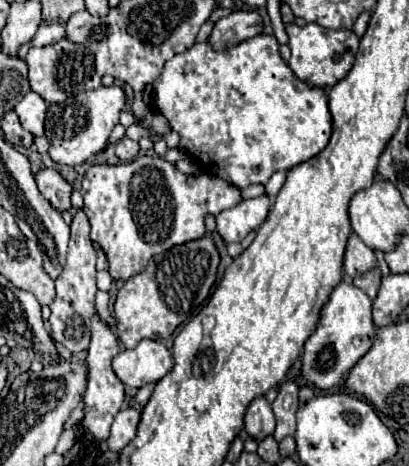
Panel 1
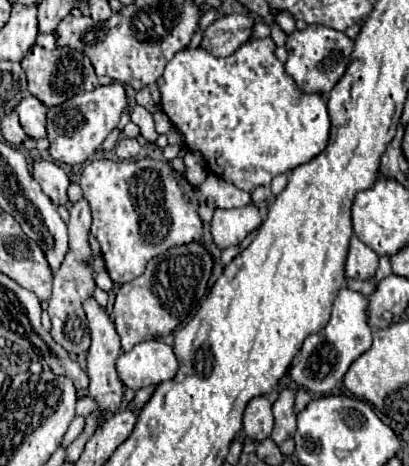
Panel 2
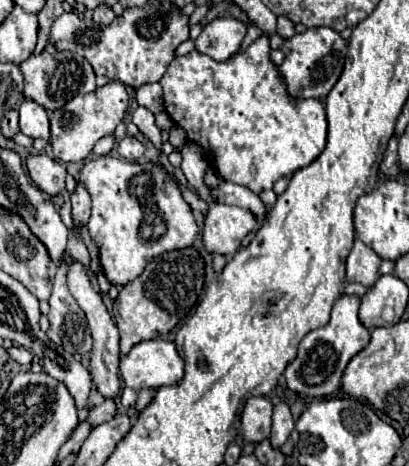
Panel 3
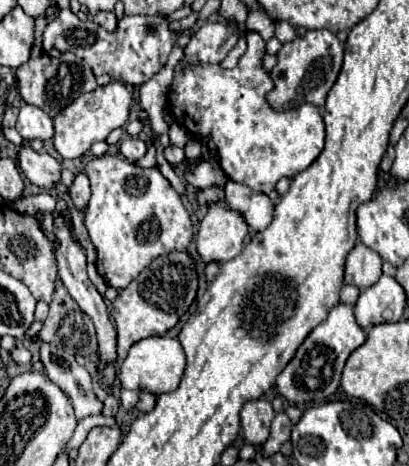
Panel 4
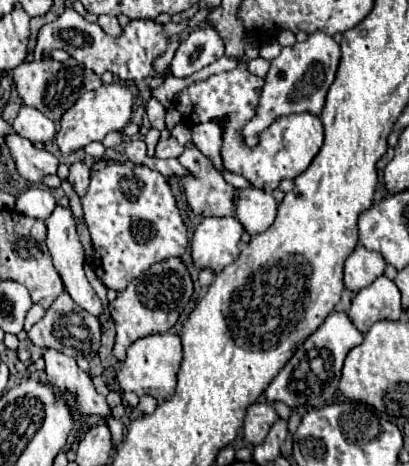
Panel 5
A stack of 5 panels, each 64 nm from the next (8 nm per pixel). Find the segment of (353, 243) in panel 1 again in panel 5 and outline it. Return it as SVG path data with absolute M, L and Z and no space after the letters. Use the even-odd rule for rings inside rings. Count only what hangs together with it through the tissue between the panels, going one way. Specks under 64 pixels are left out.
M358 244L358 248L346 260L344 284L350 292L358 292L370 286L378 276L382 276L384 268L386 262L378 252L370 252Z

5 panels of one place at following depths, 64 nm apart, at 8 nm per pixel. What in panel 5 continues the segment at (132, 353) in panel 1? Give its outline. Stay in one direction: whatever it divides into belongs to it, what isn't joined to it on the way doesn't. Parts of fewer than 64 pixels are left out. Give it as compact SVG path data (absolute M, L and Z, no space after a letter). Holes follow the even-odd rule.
M152 334L146 338L136 340L128 348L128 358L124 360L120 372L118 372L118 384L126 392L136 392L138 396L150 394L158 402L164 402L172 396L176 388L176 374L180 370L182 362L182 344L178 334Z

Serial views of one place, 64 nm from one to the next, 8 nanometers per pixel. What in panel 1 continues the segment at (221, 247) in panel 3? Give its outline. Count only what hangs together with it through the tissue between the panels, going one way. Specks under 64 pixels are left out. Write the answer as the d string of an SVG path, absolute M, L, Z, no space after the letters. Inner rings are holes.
M260 196L254 200L244 200L234 208L228 208L216 216L216 232L224 240L224 244L242 242L248 232L256 230L268 216L270 200L268 196Z

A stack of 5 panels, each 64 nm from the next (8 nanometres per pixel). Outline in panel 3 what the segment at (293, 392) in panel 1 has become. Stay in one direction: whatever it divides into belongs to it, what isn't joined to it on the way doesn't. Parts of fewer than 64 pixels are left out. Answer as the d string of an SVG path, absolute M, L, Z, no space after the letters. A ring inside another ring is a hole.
M280 402L274 408L274 416L272 416L272 434L270 434L272 448L280 448L288 440L292 428L294 428L294 420L288 410L288 404Z

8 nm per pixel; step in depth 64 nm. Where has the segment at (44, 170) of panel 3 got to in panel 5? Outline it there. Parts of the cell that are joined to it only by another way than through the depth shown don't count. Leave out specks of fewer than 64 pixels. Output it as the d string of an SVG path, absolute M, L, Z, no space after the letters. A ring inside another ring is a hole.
M8 134L4 136L4 140L10 148L10 156L14 158L18 174L28 182L38 184L42 176L56 174L58 158L48 150L38 150L30 140L24 140L18 134Z

